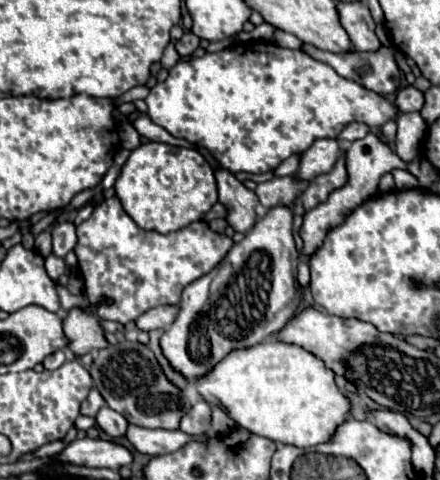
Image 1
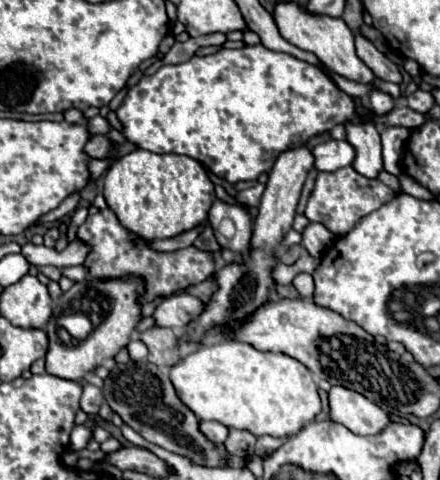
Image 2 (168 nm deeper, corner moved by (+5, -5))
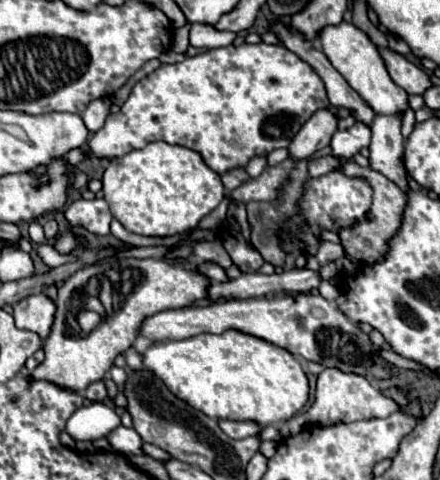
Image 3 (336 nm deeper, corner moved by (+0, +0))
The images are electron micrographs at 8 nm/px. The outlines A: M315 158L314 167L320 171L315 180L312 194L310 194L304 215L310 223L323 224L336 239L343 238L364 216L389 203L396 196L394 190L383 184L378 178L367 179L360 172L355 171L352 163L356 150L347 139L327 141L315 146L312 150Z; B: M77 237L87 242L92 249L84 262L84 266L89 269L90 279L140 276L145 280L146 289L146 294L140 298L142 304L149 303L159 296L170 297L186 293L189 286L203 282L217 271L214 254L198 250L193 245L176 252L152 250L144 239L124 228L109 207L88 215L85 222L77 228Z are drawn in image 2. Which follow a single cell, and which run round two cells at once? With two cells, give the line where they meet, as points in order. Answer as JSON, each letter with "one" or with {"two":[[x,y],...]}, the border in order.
{"A":{"two":[[351,165],[345,165],[332,171],[320,172]]},"B":"one"}

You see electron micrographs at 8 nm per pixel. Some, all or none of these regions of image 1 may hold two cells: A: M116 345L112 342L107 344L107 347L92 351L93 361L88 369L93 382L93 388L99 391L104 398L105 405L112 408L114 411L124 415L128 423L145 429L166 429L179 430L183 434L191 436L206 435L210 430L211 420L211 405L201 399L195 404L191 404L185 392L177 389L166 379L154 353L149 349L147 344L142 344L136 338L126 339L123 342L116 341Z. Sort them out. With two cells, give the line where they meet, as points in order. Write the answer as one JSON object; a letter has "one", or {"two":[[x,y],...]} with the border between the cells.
{"A":{"two":[[191,404],[178,421],[179,429]]}}

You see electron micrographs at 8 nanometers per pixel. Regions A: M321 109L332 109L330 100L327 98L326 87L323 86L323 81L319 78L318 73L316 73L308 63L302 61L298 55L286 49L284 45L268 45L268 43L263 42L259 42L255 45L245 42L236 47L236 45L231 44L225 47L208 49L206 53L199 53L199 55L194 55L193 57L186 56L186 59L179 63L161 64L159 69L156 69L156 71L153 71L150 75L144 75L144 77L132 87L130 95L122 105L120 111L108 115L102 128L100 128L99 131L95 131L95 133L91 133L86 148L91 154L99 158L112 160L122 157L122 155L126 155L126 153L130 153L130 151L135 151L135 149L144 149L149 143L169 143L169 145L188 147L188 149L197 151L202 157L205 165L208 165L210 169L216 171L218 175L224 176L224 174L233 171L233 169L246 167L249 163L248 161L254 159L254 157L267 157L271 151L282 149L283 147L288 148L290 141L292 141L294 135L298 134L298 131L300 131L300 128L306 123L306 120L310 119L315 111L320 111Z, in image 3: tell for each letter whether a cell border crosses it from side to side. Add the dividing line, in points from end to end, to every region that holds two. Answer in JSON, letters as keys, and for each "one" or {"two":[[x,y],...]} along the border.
{"A":"one"}

